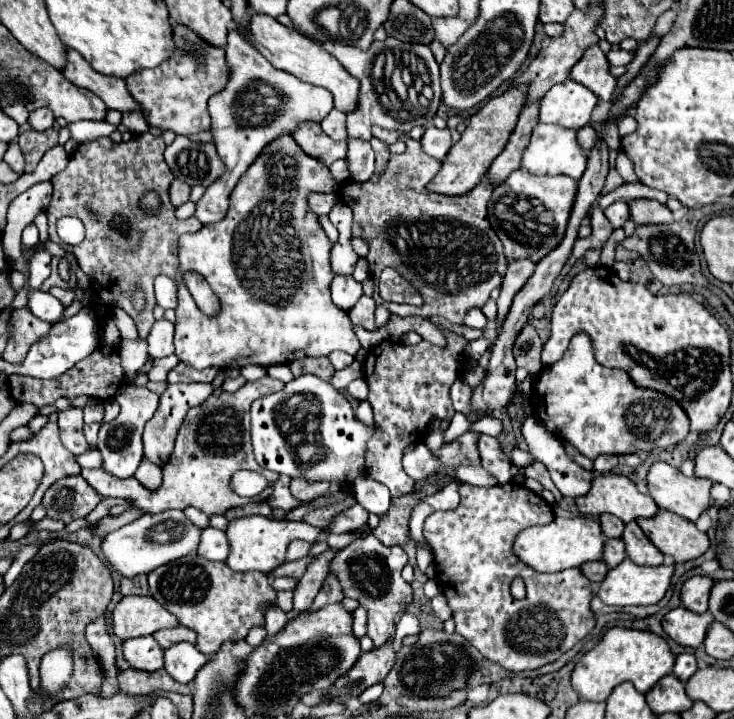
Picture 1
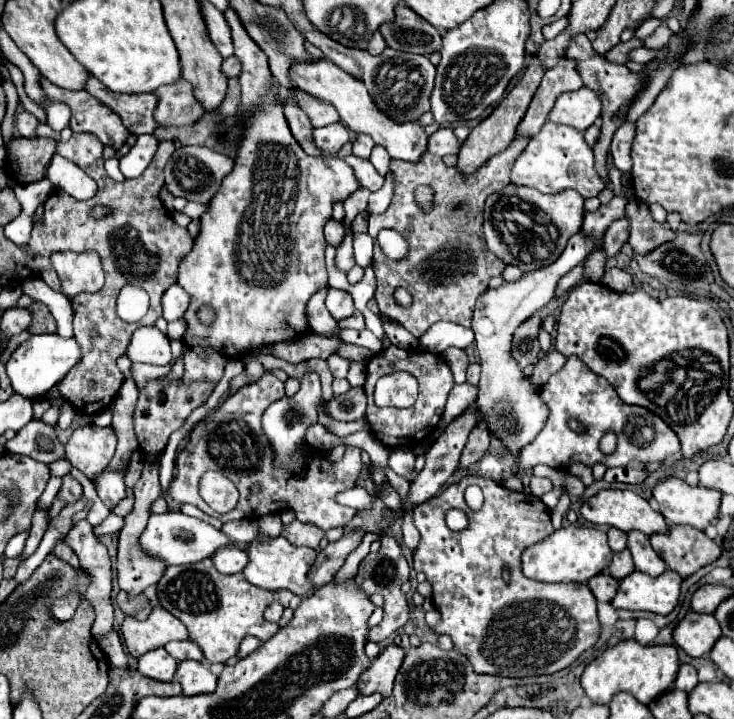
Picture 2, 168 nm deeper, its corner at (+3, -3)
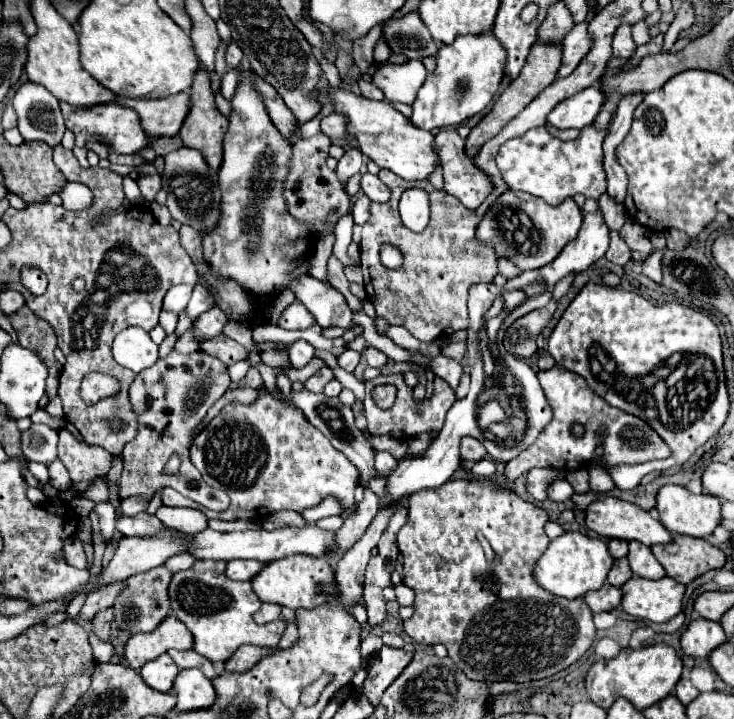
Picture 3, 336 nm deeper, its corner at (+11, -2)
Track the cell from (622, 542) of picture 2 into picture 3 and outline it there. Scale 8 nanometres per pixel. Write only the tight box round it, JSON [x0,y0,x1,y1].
[607,538,627,558]

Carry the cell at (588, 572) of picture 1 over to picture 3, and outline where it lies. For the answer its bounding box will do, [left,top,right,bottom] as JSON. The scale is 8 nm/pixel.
[585,584,621,612]

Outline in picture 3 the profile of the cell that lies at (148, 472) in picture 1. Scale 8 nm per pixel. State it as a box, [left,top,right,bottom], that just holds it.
[155,506,207,532]

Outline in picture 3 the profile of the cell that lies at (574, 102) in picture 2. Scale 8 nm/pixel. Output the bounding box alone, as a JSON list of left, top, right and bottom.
[547,86,605,130]

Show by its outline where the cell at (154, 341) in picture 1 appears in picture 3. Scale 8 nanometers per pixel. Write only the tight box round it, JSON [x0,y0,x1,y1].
[113,326,157,374]

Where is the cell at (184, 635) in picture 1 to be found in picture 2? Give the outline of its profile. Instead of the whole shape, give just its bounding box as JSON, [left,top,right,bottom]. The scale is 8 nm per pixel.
[165,641,203,661]

